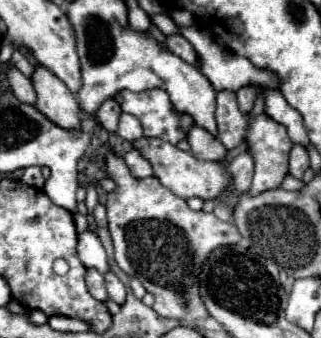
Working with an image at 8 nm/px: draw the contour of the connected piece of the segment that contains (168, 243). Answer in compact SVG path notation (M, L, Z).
M113 153L107 157L107 171L111 179L117 183L117 191L107 195L107 219L109 219L109 233L115 245L115 261L117 265L131 277L137 277L143 287L153 293L155 303L153 309L167 319L197 319L205 317L207 309L199 297L199 285L197 285L197 273L201 271L203 263L211 255L215 247L221 245L235 245L239 243L241 235L233 223L225 223L217 219L213 213L205 211L193 211L189 209L187 201L171 193L167 187L159 183L157 177L147 179L133 179L125 161L121 157L115 157Z

